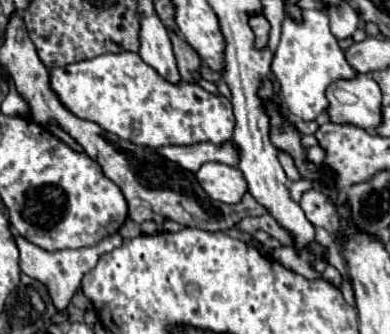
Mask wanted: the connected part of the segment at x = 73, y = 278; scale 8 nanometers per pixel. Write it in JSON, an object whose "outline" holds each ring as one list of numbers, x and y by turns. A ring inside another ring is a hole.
{"outline":[[16,234,16,246,20,250,20,270,24,274,28,274,30,278,42,282,52,298,52,304,56,306,56,310,66,310,72,296,76,294,76,290,80,288,82,278,96,266,98,258,104,252,112,252,114,248,118,248,122,244,122,236,120,234,112,234,108,238,104,238,100,244,92,246,92,248,76,248,76,250,56,250,56,252,48,252,28,240,24,240,20,234]]}

